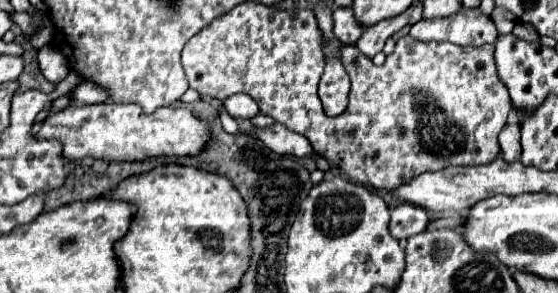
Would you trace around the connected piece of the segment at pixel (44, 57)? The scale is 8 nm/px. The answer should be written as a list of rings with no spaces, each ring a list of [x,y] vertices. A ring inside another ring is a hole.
[[[53,45],[41,47],[37,59],[39,59],[39,71],[41,71],[43,77],[49,79],[51,83],[59,83],[61,79],[67,77],[69,65],[67,65],[67,59],[59,53],[57,47],[53,47]]]

